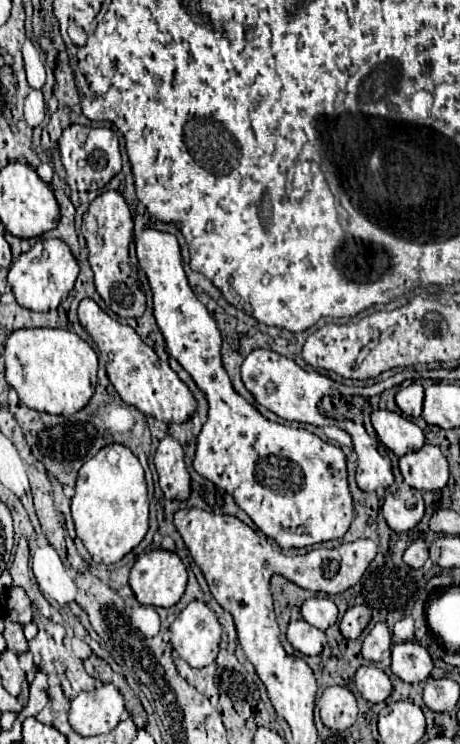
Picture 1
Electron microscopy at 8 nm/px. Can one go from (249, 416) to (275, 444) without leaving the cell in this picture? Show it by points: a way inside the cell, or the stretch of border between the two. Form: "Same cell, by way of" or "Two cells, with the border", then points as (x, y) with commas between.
Same cell, by way of (266, 430)

